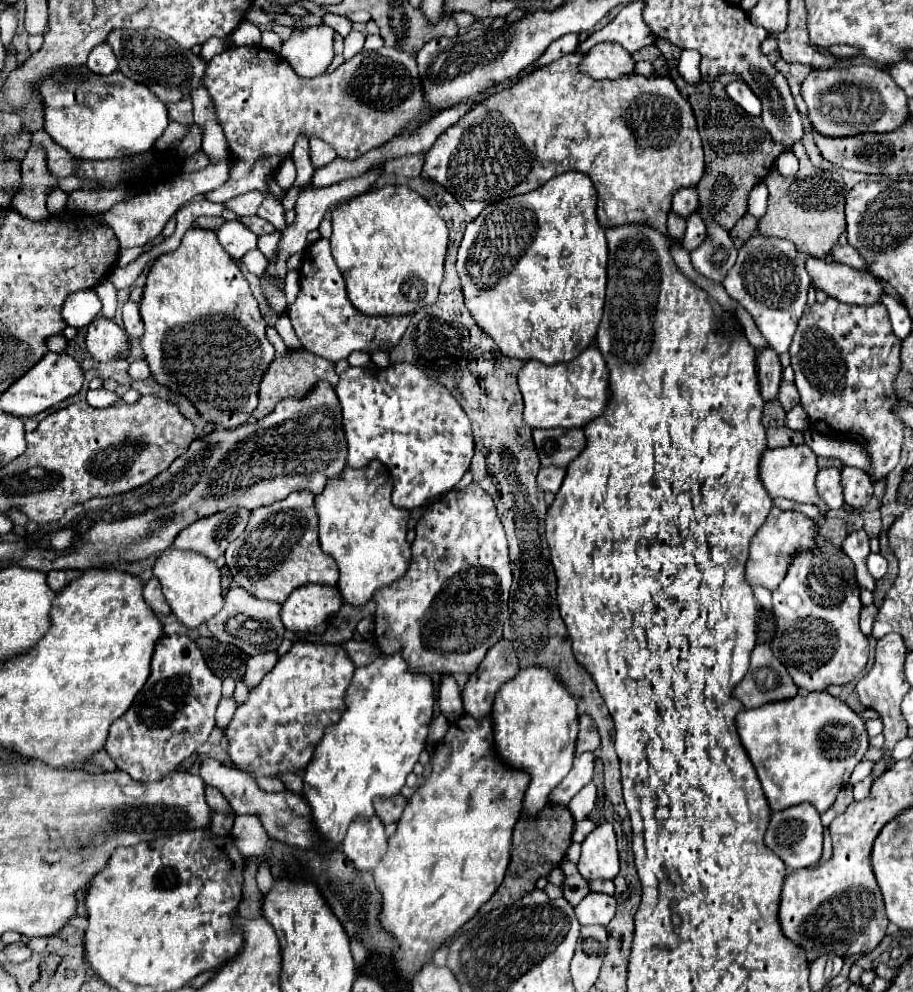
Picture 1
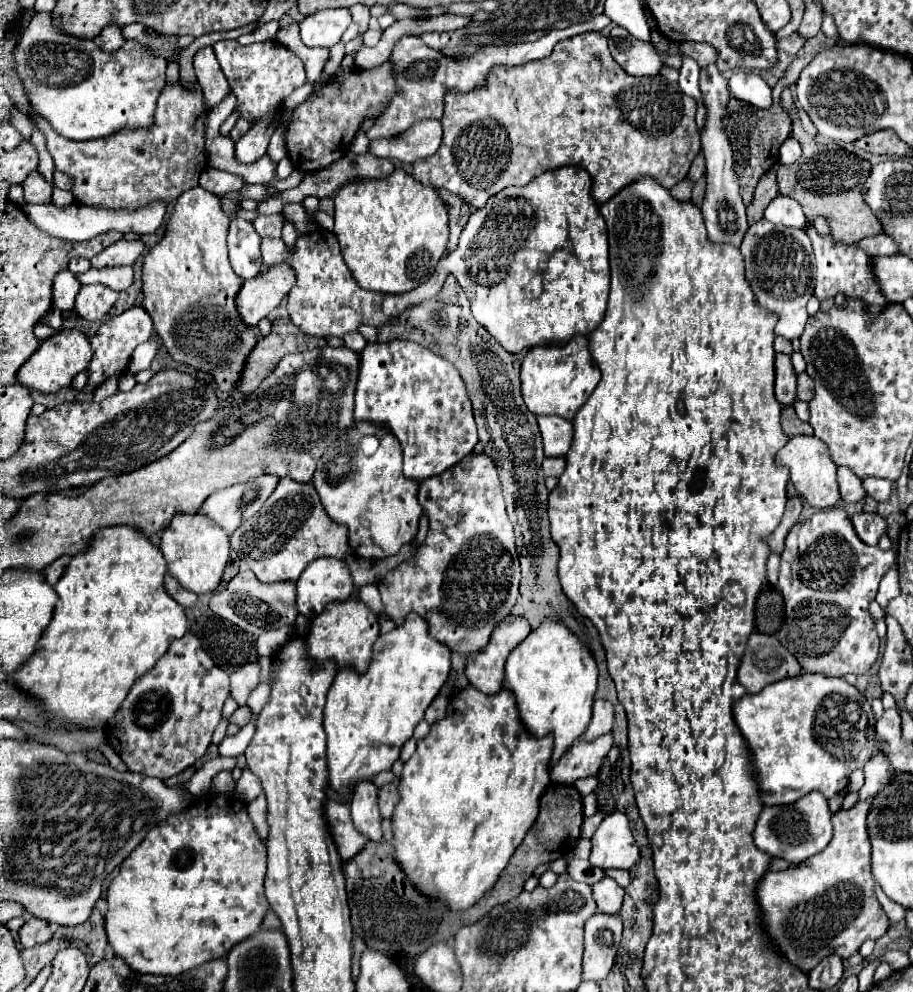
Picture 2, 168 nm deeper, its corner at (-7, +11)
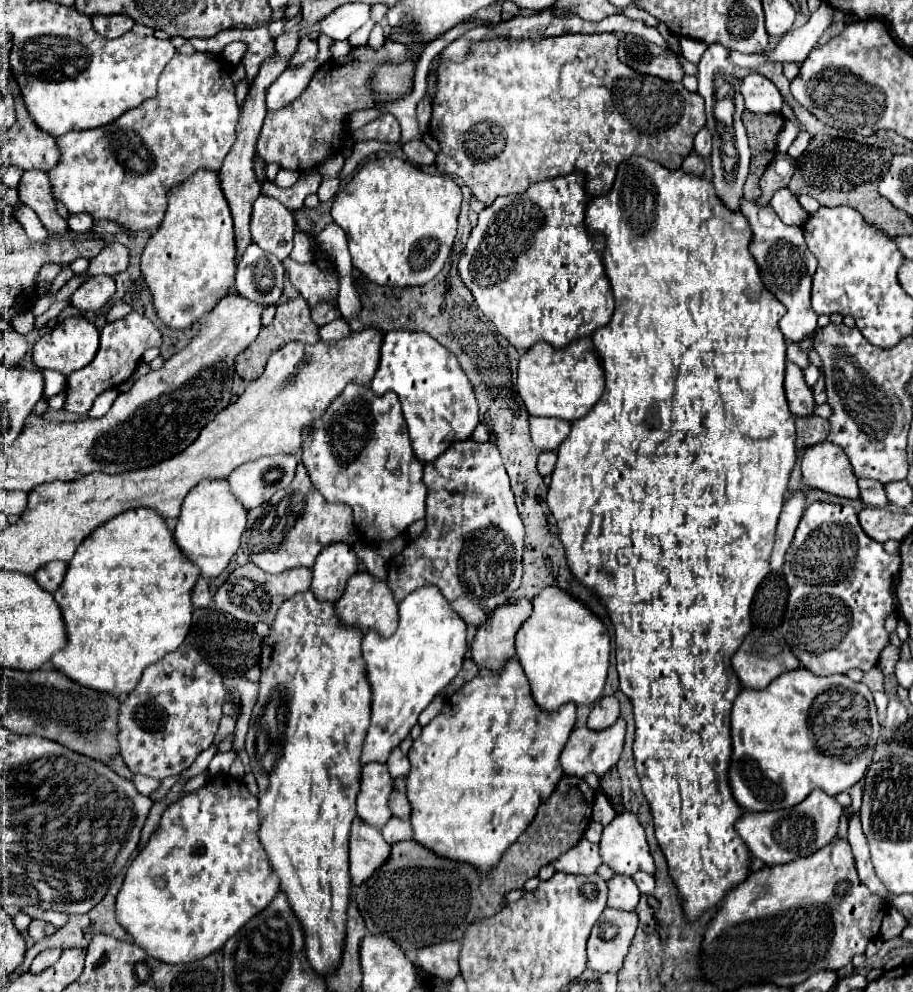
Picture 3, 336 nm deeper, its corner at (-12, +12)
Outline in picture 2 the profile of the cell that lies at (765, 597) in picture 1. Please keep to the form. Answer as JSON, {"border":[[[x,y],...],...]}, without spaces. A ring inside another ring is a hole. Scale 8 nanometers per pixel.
{"border":[[[771,554],[769,556],[769,562],[767,562],[767,580],[769,584],[777,584],[777,572],[779,572],[779,556],[777,554]]]}

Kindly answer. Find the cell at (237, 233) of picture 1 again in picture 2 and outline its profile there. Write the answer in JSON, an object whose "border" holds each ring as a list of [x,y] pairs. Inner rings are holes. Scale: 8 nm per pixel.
{"border":[[[233,218],[231,226],[229,226],[229,238],[227,238],[227,246],[229,246],[229,258],[231,258],[231,266],[233,270],[243,278],[255,278],[257,274],[261,274],[261,252],[259,252],[259,242],[261,238],[257,238],[257,232],[253,230],[253,224],[241,218]]]}

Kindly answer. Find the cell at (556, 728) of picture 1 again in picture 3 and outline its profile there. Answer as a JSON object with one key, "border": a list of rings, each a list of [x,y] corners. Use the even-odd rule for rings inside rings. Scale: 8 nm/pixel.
{"border":[[[554,583],[542,587],[532,599],[532,613],[516,633],[516,655],[530,681],[536,703],[544,711],[556,711],[568,701],[592,705],[600,699],[604,689],[610,635],[596,613]]]}

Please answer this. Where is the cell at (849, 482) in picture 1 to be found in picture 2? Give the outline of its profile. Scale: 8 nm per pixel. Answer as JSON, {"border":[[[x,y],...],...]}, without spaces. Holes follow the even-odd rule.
{"border":[[[863,478],[863,488],[873,500],[883,502],[891,496],[893,484],[889,480],[883,480],[883,478]]]}

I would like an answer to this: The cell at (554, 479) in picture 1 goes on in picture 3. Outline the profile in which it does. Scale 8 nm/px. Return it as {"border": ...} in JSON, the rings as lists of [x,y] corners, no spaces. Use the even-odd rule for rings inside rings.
{"border":[[[542,451],[538,457],[538,471],[542,475],[550,475],[556,463],[556,451]]]}

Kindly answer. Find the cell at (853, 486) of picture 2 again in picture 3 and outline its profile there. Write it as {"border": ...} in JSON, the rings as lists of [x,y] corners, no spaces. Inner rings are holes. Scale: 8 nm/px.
{"border":[[[860,479],[858,485],[860,485],[860,501],[864,505],[870,505],[870,507],[888,505],[888,497],[886,497],[882,483],[872,481],[872,479]]]}

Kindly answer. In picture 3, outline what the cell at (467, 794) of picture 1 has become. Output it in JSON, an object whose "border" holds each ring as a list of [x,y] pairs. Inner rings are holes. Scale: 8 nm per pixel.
{"border":[[[510,657],[510,661],[506,661],[506,665],[498,671],[490,671],[490,669],[480,669],[478,675],[464,683],[442,707],[442,711],[426,725],[422,727],[422,735],[414,741],[414,745],[408,751],[408,759],[410,759],[410,773],[408,773],[408,799],[412,805],[412,829],[414,829],[414,841],[422,843],[424,847],[432,849],[434,853],[454,859],[454,861],[466,861],[476,865],[482,873],[486,873],[488,869],[492,869],[502,853],[518,839],[518,835],[522,833],[522,829],[526,829],[526,825],[530,825],[530,821],[534,819],[540,803],[546,801],[546,797],[550,797],[550,793],[554,791],[554,785],[560,781],[560,777],[564,775],[562,765],[560,765],[560,753],[568,741],[570,731],[574,729],[576,723],[576,705],[562,705],[562,709],[554,711],[554,713],[546,713],[544,709],[538,709],[538,705],[534,705],[534,697],[530,697],[530,685],[526,685],[526,675],[522,673],[522,667],[518,665],[516,657]]]}

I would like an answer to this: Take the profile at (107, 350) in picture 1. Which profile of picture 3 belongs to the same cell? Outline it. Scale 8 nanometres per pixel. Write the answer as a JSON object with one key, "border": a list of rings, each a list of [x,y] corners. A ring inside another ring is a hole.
{"border":[[[110,275],[88,277],[70,297],[70,303],[82,311],[98,311],[114,295],[114,279]]]}

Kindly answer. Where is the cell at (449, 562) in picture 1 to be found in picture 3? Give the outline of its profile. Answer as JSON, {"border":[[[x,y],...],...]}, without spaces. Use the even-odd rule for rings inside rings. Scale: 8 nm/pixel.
{"border":[[[458,441],[450,449],[446,449],[446,453],[438,457],[438,461],[430,461],[430,465],[424,467],[424,483],[428,487],[426,529],[420,537],[410,541],[402,549],[402,553],[390,559],[388,585],[394,591],[396,601],[402,601],[414,589],[434,583],[466,623],[480,627],[492,609],[510,599],[512,591],[518,589],[522,577],[524,527],[514,505],[514,495],[510,491],[502,457],[494,441]]]}

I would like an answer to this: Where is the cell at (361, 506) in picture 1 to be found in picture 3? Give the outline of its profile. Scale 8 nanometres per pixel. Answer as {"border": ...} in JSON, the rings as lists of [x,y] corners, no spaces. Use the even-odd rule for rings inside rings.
{"border":[[[350,383],[346,389],[326,407],[326,413],[314,421],[310,427],[314,429],[306,435],[302,431],[302,463],[310,473],[312,483],[330,503],[348,503],[352,507],[354,523],[368,541],[386,541],[394,539],[406,530],[406,527],[418,519],[424,519],[426,505],[426,485],[422,481],[424,465],[414,457],[414,449],[410,449],[410,435],[406,433],[406,421],[402,417],[402,409],[398,405],[398,397],[394,393],[386,393],[384,397],[376,397],[370,393],[370,385]]]}

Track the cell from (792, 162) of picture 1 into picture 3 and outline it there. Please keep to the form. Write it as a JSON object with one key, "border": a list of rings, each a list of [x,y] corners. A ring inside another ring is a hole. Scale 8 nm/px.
{"border":[[[802,131],[796,139],[794,139],[794,143],[790,145],[790,149],[788,149],[788,155],[790,157],[800,157],[800,153],[808,147],[808,143],[810,143],[810,133],[806,133],[806,131]]]}

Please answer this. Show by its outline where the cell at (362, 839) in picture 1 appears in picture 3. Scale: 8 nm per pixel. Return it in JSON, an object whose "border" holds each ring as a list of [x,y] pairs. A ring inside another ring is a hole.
{"border":[[[366,763],[362,769],[362,789],[358,795],[358,815],[368,825],[382,829],[392,817],[388,797],[392,793],[394,779],[384,763]]]}

